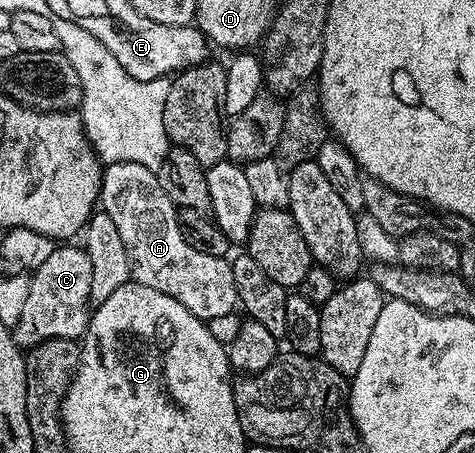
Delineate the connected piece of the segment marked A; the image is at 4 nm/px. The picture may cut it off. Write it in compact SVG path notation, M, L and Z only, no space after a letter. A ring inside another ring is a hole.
M139 162L104 165L99 208L115 222L119 238L127 246L129 270L136 283L183 302L191 314L206 322L238 307L232 263L224 256L203 254L203 250L195 250L187 242L177 221L179 209L159 186L154 169L139 166Z

